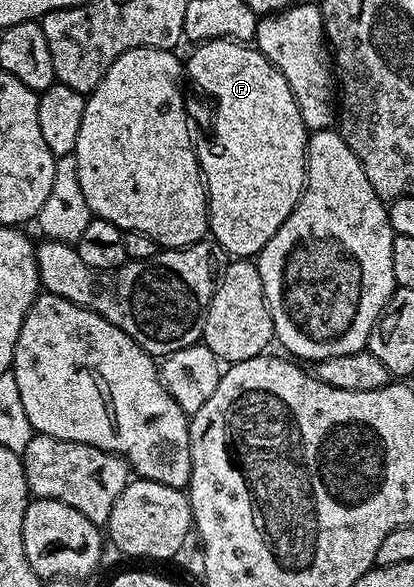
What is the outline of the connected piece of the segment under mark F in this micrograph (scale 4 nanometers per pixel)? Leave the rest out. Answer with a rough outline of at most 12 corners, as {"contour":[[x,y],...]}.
{"contour":[[211,39],[208,230],[256,257],[304,192],[309,132],[255,46]]}

